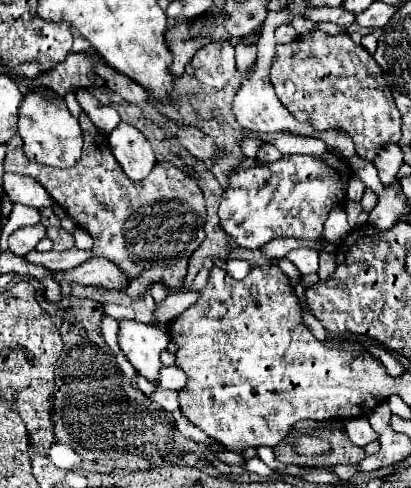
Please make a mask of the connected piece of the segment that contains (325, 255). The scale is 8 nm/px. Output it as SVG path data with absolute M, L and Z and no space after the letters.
M319 251L319 269L317 269L317 275L321 281L329 279L333 275L337 267L337 259L335 259L335 253L329 253L329 251Z

